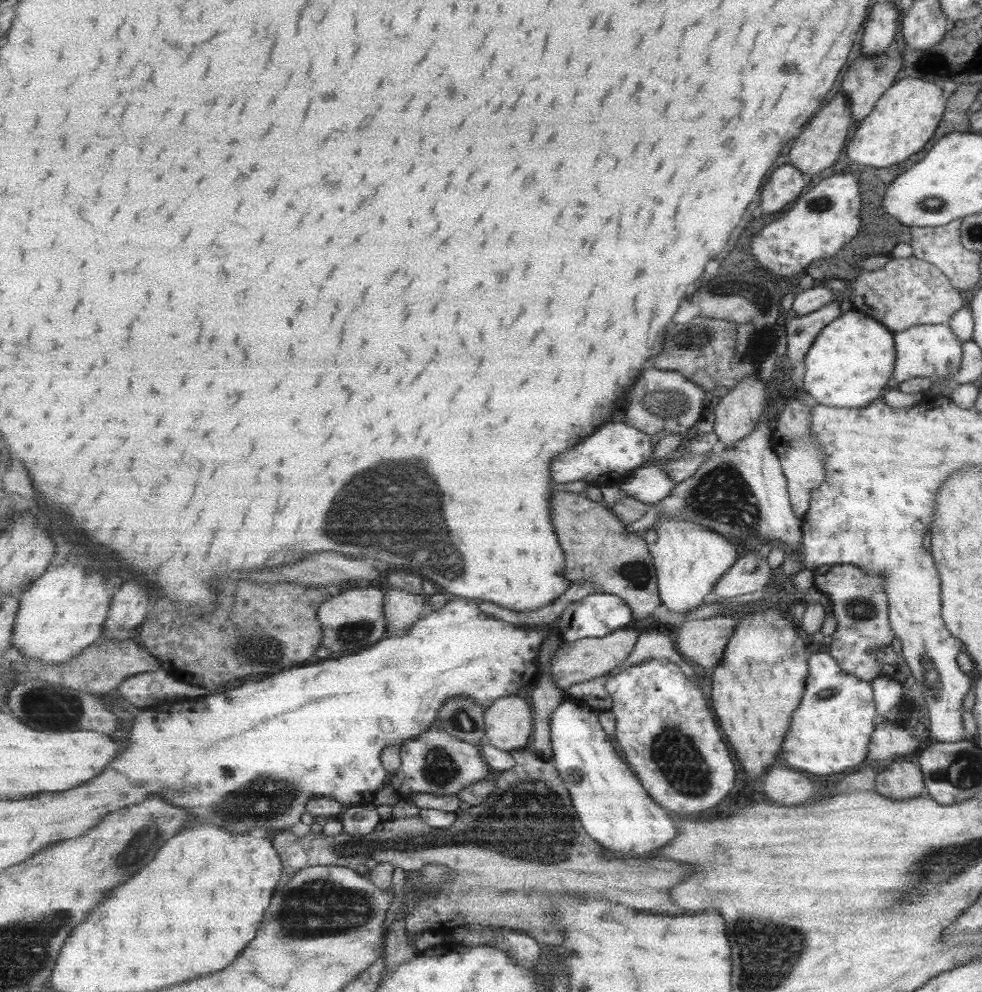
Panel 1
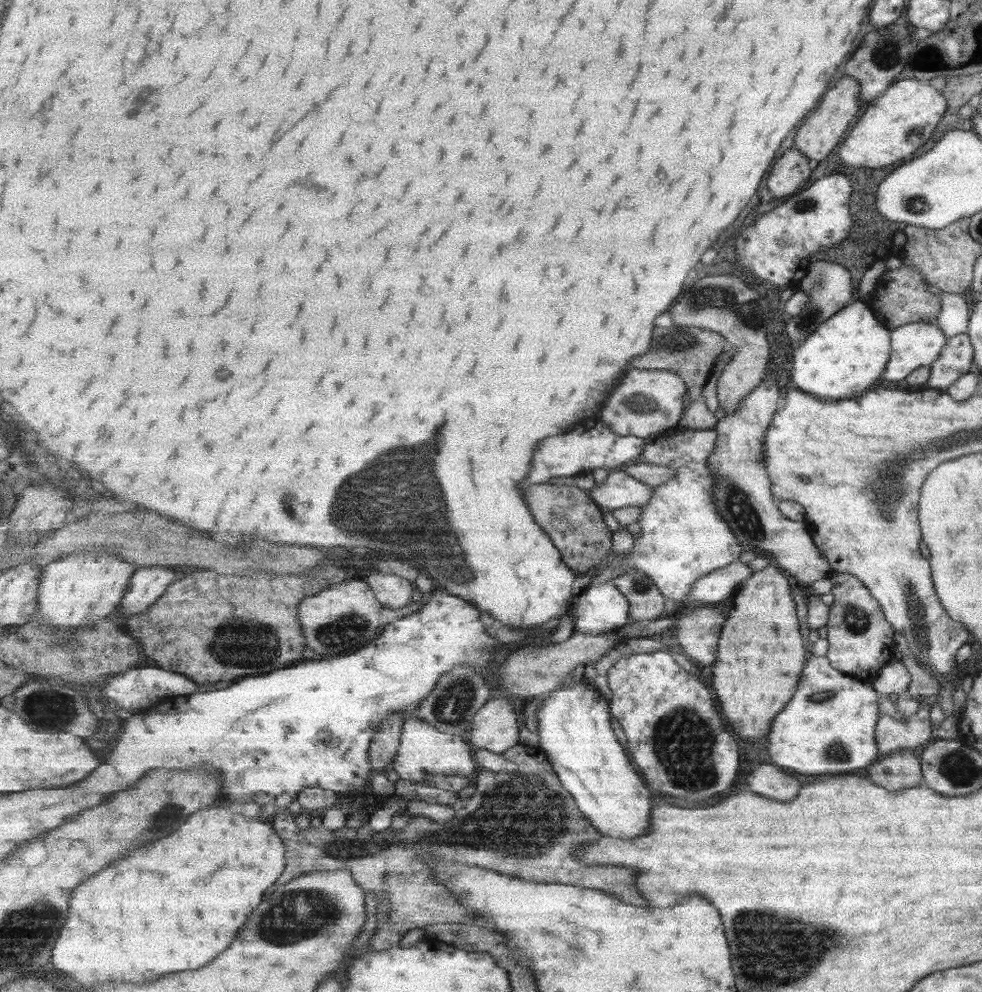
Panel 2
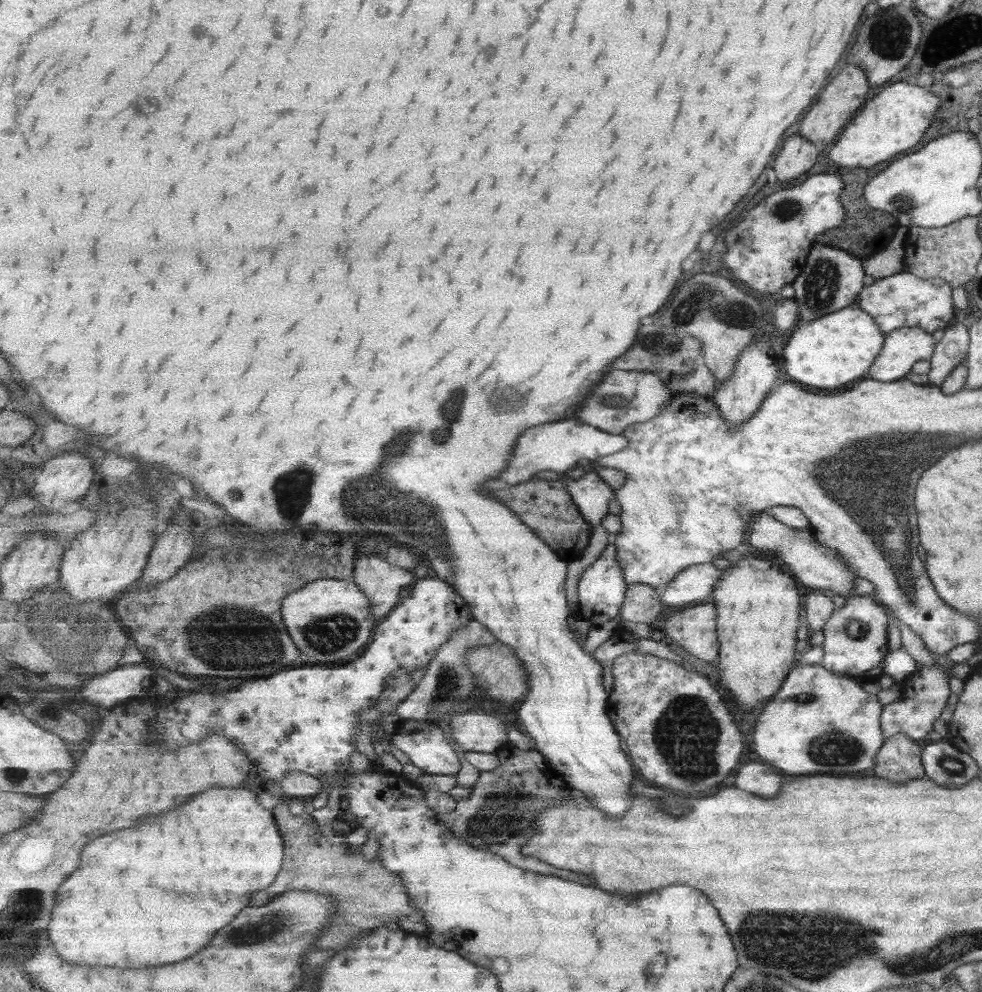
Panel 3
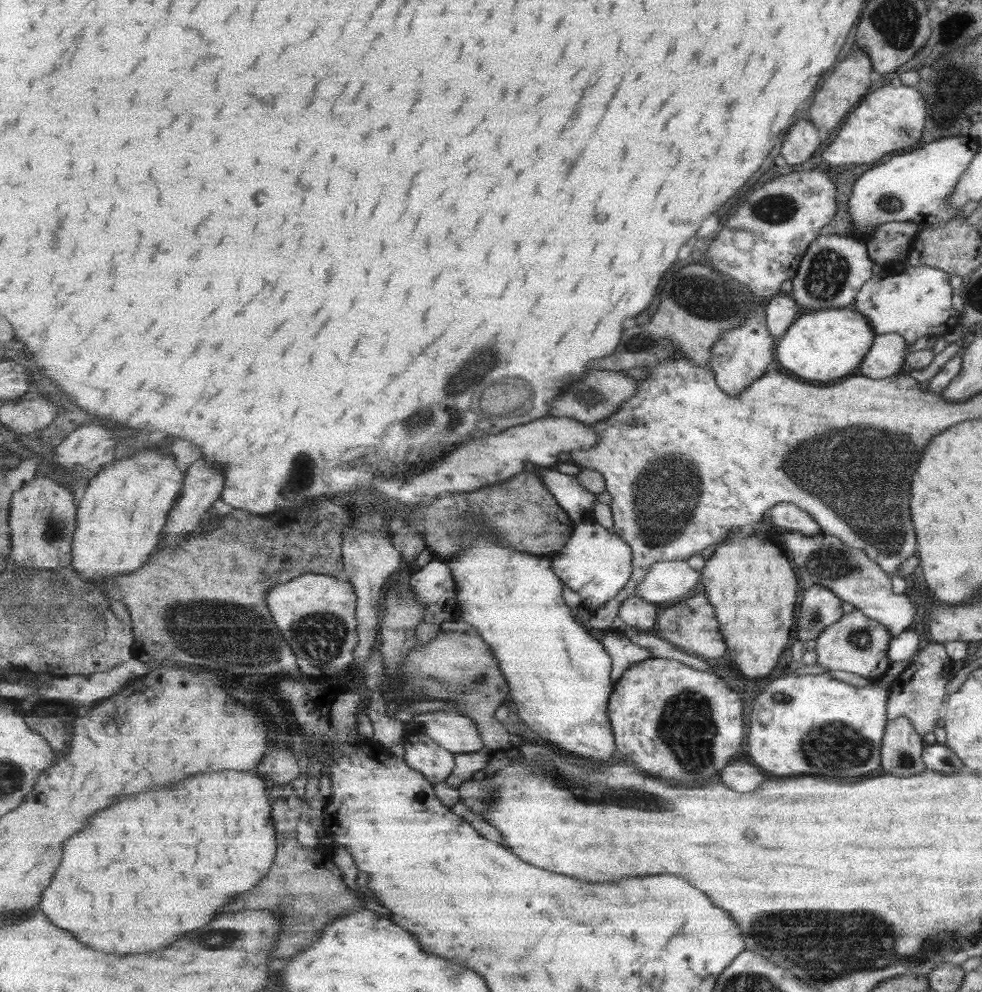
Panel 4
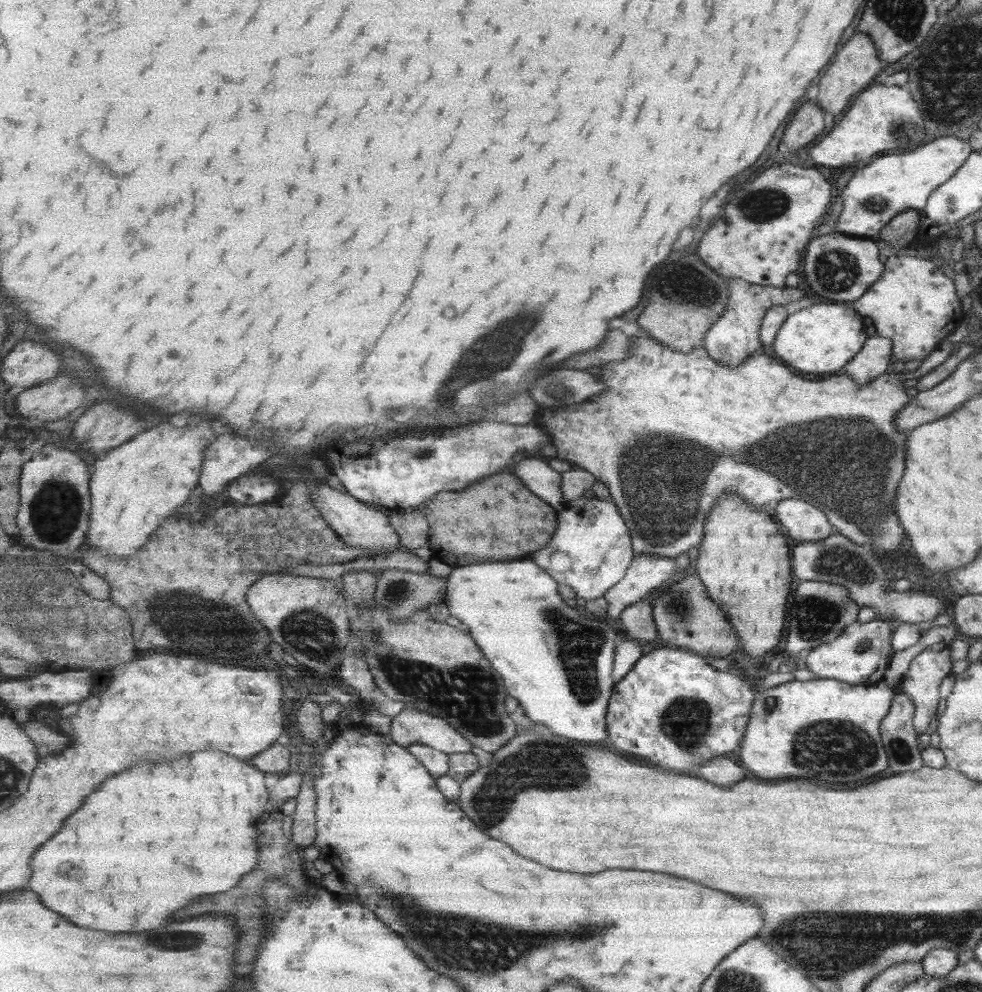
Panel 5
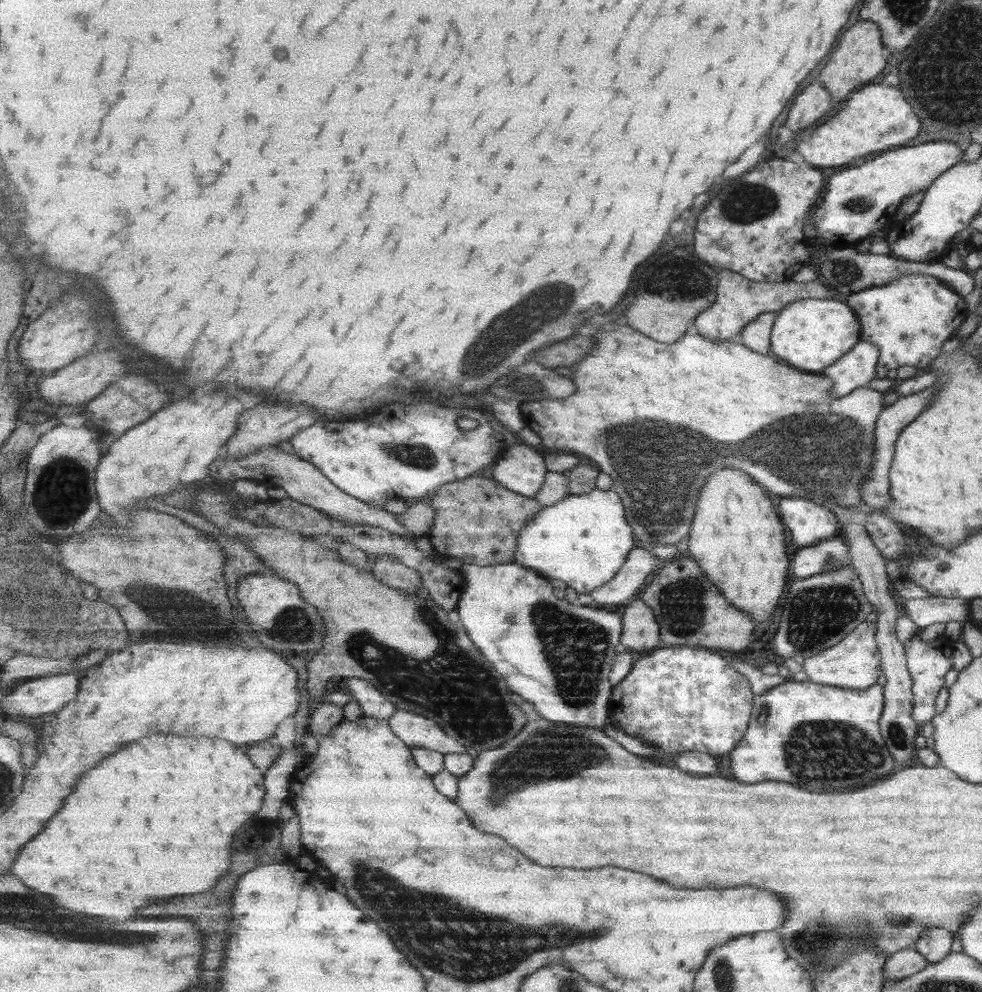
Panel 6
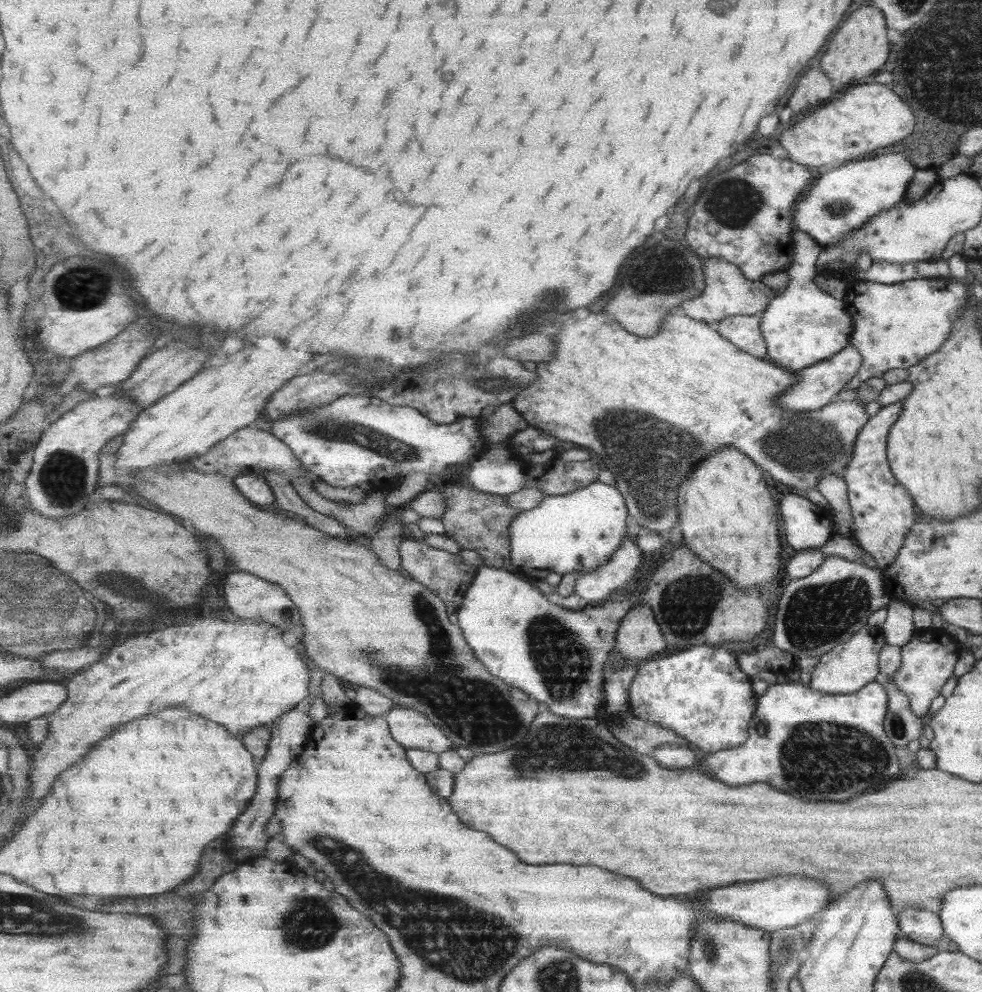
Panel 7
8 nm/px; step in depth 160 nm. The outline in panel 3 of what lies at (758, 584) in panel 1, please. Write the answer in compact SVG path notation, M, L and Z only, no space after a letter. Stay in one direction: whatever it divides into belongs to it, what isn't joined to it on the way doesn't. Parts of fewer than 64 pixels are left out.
M713 563L690 566L661 591L662 601L683 608L710 601L714 598L716 582L721 581L721 577L723 570Z

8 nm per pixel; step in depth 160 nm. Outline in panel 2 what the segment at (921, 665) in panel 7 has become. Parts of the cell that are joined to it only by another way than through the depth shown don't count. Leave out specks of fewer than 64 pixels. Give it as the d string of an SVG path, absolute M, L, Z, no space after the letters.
M931 703L919 704L913 715L905 717L905 723L879 714L874 726L874 739L879 754L885 755L900 748L918 751L931 742L929 705Z

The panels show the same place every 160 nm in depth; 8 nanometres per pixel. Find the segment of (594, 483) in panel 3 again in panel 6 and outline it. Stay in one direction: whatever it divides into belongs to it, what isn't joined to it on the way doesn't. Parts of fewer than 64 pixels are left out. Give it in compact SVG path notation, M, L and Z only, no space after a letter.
M518 439L493 465L491 475L505 488L535 498L545 484L547 473L543 456L535 451L535 447Z

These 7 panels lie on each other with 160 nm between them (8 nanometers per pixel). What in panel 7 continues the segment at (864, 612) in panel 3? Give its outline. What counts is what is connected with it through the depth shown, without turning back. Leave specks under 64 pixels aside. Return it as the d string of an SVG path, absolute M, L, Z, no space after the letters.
M863 625L849 637L849 640L837 644L829 652L817 658L817 663L811 672L809 687L825 694L854 693L877 676L878 650L883 644L879 628Z

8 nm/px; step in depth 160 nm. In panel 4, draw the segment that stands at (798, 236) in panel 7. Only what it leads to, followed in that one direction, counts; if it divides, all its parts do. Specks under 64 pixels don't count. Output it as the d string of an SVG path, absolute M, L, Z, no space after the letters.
M851 307L811 311L809 314L800 315L796 320L793 320L793 324L789 325L785 335L777 341L776 355L778 367L780 370L789 372L790 375L799 379L825 384L828 380L835 380L844 375L850 375L851 371L859 367L859 362L868 353L873 336L875 335L865 318Z

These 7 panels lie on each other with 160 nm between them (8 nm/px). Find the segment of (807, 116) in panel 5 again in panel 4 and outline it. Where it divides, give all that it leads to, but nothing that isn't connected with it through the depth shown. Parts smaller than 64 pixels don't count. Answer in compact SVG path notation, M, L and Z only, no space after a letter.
M799 120L785 134L785 144L781 144L781 156L785 164L801 164L811 158L811 154L819 148L817 127L811 126L807 120Z

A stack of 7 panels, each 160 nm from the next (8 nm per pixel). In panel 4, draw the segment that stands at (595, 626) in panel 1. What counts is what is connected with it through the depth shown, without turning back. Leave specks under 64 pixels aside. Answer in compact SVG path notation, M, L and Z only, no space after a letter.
M593 515L583 522L574 522L572 538L564 550L551 556L553 570L565 586L582 596L582 606L592 614L614 600L632 579L632 548L614 529L605 528Z

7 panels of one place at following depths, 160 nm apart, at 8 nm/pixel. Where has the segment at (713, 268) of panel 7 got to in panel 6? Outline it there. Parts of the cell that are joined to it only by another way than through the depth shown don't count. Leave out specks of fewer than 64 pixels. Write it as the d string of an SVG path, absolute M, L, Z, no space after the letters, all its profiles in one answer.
M728 268L720 270L717 301L713 307L703 311L694 321L694 330L711 341L738 341L741 329L749 320L758 315L781 311L789 302L800 299L829 299L844 302L847 296L835 292L821 283L820 279L796 283L791 280L781 282L764 282L749 280L738 272Z

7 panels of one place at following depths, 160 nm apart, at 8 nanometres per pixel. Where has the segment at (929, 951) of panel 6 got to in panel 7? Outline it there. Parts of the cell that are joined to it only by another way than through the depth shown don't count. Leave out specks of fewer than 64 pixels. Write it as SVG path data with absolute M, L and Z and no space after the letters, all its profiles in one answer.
M909 906L896 916L896 920L900 928L900 935L905 936L911 942L927 946L943 945L945 942L937 913Z

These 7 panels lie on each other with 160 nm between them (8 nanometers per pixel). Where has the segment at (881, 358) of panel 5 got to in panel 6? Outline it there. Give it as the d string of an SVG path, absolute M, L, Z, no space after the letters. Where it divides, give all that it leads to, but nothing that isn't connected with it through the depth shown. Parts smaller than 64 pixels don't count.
M859 340L843 356L826 367L820 375L831 381L833 397L849 394L852 390L867 386L875 375L878 350L871 342Z

